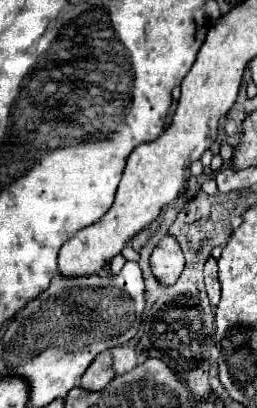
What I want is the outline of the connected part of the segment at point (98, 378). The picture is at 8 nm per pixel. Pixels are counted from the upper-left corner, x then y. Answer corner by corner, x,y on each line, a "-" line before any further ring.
101,352
95,362
87,368
87,372
81,378
81,386
85,390
103,390
111,380
115,378
113,372
113,356
111,352

